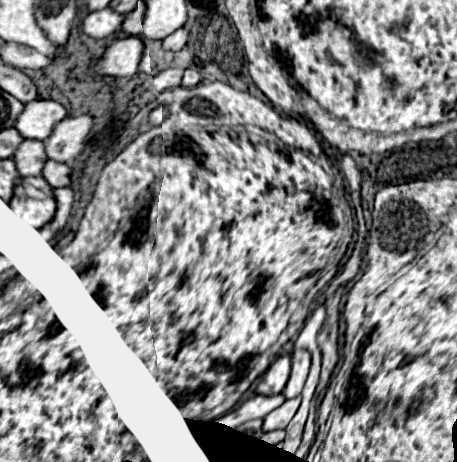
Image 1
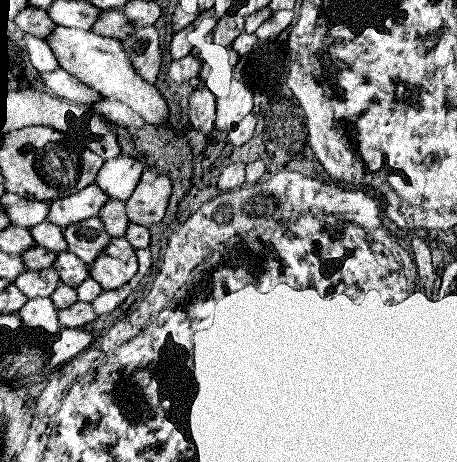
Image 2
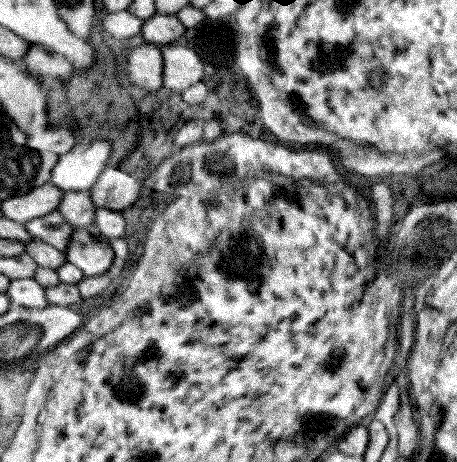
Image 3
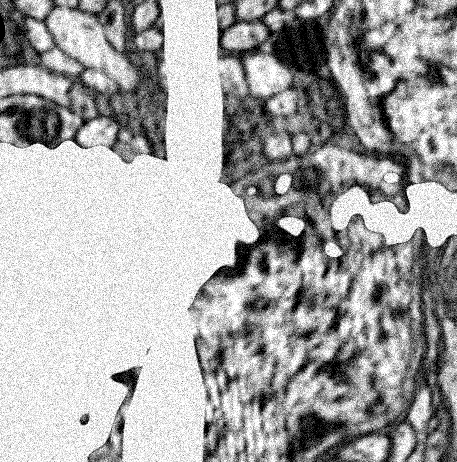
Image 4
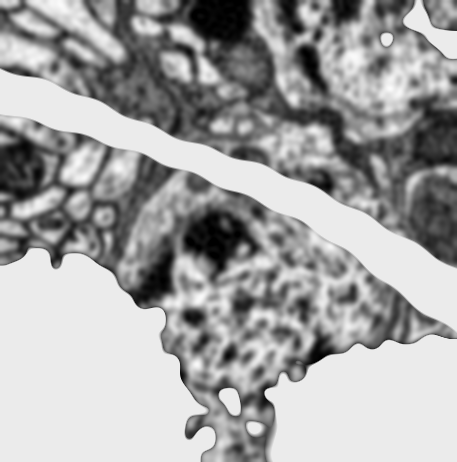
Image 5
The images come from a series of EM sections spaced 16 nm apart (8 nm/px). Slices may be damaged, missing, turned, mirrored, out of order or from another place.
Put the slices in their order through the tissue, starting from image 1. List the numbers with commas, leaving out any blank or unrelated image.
1, 3, 5, 2, 4

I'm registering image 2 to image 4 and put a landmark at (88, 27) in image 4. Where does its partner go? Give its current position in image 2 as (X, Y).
(109, 53)

